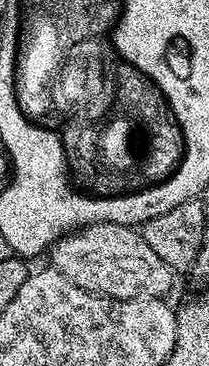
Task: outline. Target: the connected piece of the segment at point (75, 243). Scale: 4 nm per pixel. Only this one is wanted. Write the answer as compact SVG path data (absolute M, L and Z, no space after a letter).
M100 221L98 225L87 225L76 231L66 232L64 237L53 242L52 268L57 269L75 287L83 287L83 291L94 293L100 297L110 297L126 301L140 297L164 298L165 293L173 289L175 270L141 237L140 232L132 225L116 225L110 221Z

